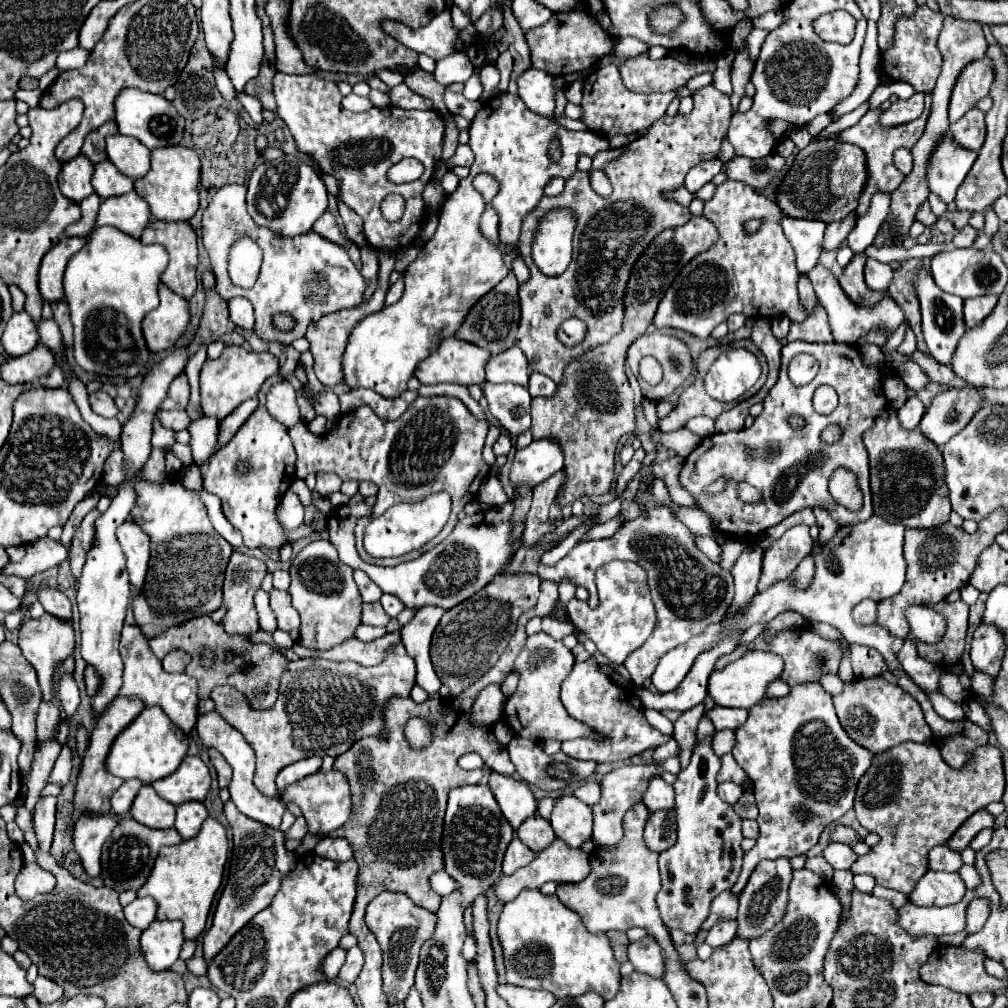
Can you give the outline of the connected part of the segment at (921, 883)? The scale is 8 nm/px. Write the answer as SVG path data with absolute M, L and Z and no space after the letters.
M926 871L908 895L910 903L918 907L944 907L958 903L966 893L966 885L958 873L942 873L942 871Z

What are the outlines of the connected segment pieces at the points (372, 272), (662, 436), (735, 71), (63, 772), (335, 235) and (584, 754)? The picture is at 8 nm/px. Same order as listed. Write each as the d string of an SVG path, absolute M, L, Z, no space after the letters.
M362 247L360 249L360 255L362 255L362 275L368 279L368 281L376 281L376 275L378 275L378 257L376 257L376 249L374 247Z
M686 427L674 432L659 431L653 437L657 447L663 446L667 449L674 450L677 455L686 458L700 444L702 439L692 433Z
M742 49L738 51L736 55L736 61L734 61L734 67L732 67L732 89L734 93L730 95L730 101L732 101L732 111L736 113L738 111L738 103L742 101L744 97L744 89L750 81L750 73L754 69L754 61L750 59L748 51Z
M62 745L60 757L56 759L56 765L54 765L48 781L58 783L58 785L66 785L70 779L70 773L72 773L72 757L74 757L74 751L68 745Z
M326 211L326 213L316 221L316 225L312 227L312 231L316 231L318 235L324 235L324 239L332 239L332 243L340 243L342 247L346 245L346 239L344 239L340 227L336 225L334 217L330 215L330 211Z
M594 657L574 665L572 673L562 683L562 703L574 719L590 725L596 731L602 731L608 737L608 741L604 743L596 743L592 739L564 741L562 751L568 757L582 761L596 761L596 763L616 763L640 755L646 749L656 749L670 741L668 735L660 733L646 721L640 699L624 691L624 687L618 687L608 675L604 675L604 671L600 671L598 661Z

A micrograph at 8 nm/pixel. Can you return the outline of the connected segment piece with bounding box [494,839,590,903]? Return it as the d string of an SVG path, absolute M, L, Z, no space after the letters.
M560 839L552 841L550 847L542 849L540 853L536 853L534 861L528 863L526 867L522 867L514 872L514 875L502 876L494 891L496 891L496 897L502 901L502 903L508 903L512 901L524 887L540 887L542 883L546 881L556 881L556 883L576 883L576 881L582 881L586 875L590 873L590 865L588 865L588 855L580 849L574 849L574 847L568 847L566 843L560 843Z

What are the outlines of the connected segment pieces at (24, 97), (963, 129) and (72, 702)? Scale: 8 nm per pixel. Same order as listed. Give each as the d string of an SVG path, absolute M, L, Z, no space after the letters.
M18 89L16 91L16 99L28 103L28 107L36 107L38 101L40 101L40 95L42 91L40 89L34 89L34 91L26 91L26 89Z
M980 109L968 111L968 115L964 115L964 119L958 119L956 123L950 125L950 131L952 131L956 143L960 143L966 149L978 151L984 143L984 135L986 135L984 113Z
M64 675L62 681L60 681L60 691L58 693L60 693L62 707L64 707L66 715L74 715L74 711L78 709L78 703L80 703L80 691L76 687L74 677Z

